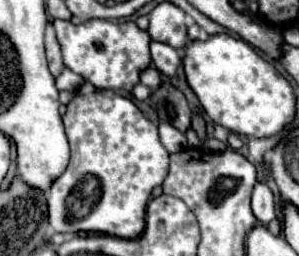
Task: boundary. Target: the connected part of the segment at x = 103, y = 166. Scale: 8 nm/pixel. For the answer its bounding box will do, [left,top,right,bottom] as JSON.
[47,83,169,239]

